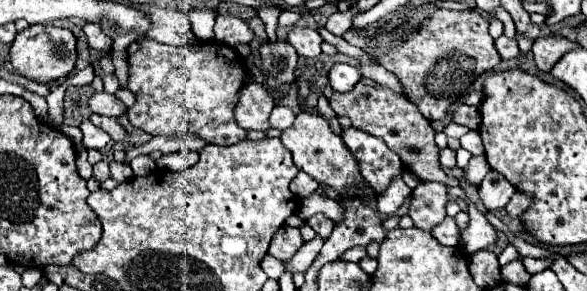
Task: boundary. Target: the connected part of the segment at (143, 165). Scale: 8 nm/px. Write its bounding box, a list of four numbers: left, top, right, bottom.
[130,155,156,177]

